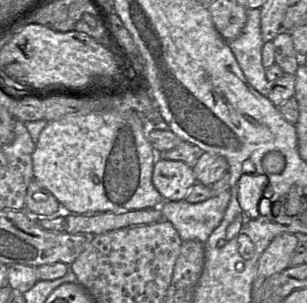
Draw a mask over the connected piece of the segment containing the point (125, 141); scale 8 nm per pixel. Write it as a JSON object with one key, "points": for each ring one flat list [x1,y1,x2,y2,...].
{"points":[[111,109,73,113,47,122,41,131,32,153,33,177,71,213,159,208,164,198,152,183,156,159,141,112]]}

